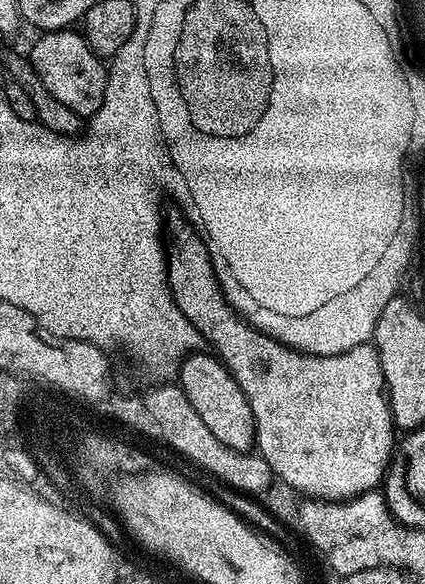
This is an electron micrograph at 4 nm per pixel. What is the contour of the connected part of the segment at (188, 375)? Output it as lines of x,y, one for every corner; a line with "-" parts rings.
190,353
181,361
179,368
179,385
191,401
191,406
199,417
203,417
203,425
215,433
218,441
223,441
236,451
249,451
254,446
257,434
255,433
255,421
251,413
251,405
239,389
237,382
233,380
233,374
226,369
225,364
217,358
216,354
201,355
202,353

